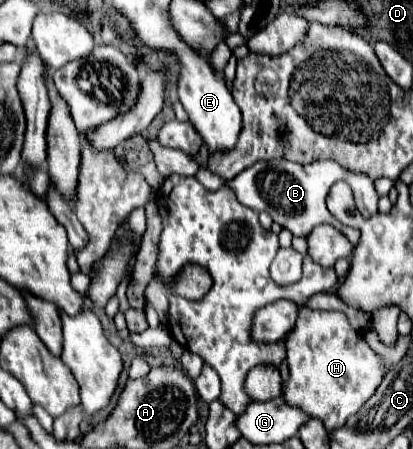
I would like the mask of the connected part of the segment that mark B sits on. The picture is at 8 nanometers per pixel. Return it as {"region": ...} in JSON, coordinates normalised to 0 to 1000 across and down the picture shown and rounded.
{"region":[[[688,352],[654,361],[620,361],[605,374],[596,374],[586,388],[562,396],[552,414],[567,423],[581,454],[620,472],[644,468],[663,486],[663,494],[673,494],[683,508],[697,508],[712,526],[746,526],[765,499],[804,499],[828,521],[838,521],[843,535],[862,548],[872,535],[872,512],[833,503],[789,463],[794,423],[818,401],[843,405],[843,414],[857,423],[862,459],[881,486],[896,486],[915,472],[915,432],[906,423],[906,405],[881,388],[852,388],[833,379],[809,356],[765,356],[741,370],[722,361],[697,361]]]}

